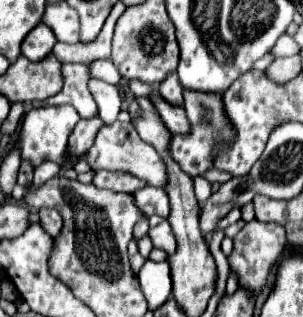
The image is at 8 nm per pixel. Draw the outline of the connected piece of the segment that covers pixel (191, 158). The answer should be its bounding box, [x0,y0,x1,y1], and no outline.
[170,92,232,176]

